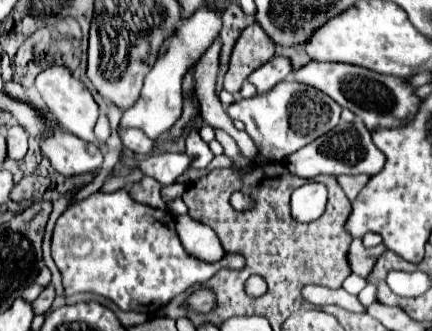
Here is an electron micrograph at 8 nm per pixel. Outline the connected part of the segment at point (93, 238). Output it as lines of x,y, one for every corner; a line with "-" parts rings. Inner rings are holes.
119,189
113,193
97,191
89,195
89,199
83,199
71,205
55,223
51,249
53,249
53,259
63,275
65,297
73,293
89,291
89,293
97,293
111,299
123,311
137,311
137,313
157,313
173,297
177,297
179,293
183,293
185,289
197,283
199,285
205,283
219,269
239,271
243,269
243,263
245,263
241,253
225,253
225,257
219,263
205,263
187,255
175,233
175,217
169,211
161,211
161,209
133,201
127,189

